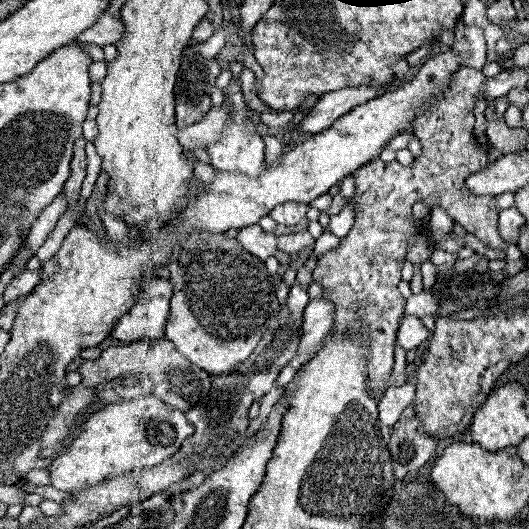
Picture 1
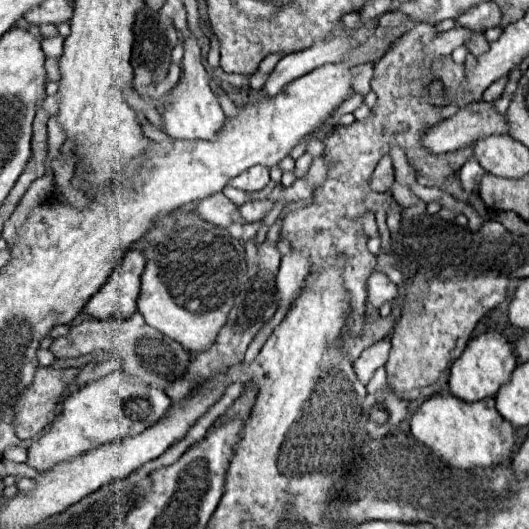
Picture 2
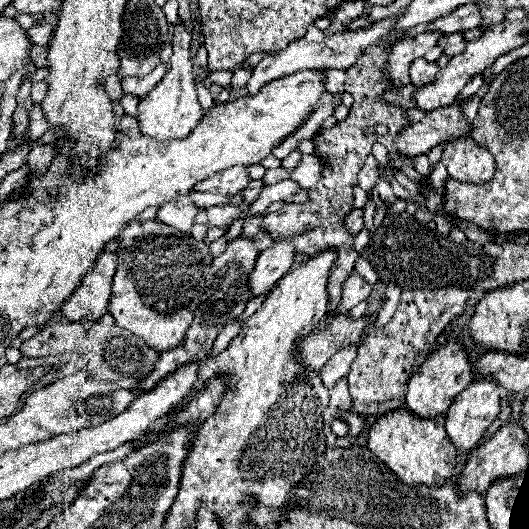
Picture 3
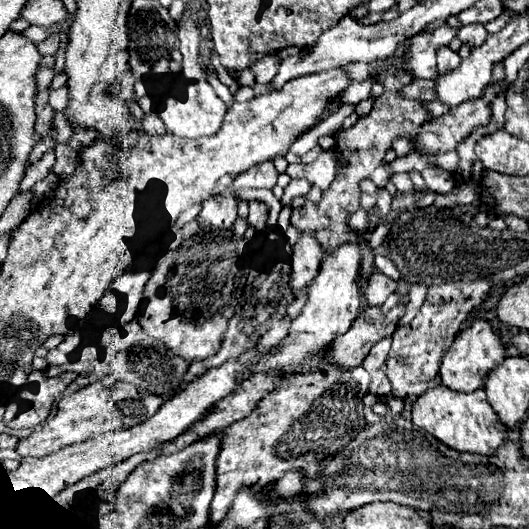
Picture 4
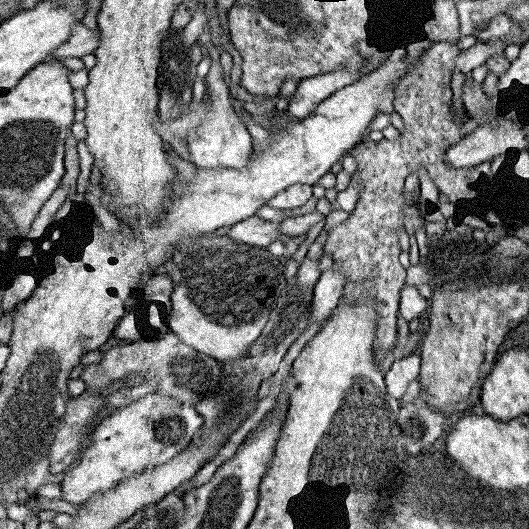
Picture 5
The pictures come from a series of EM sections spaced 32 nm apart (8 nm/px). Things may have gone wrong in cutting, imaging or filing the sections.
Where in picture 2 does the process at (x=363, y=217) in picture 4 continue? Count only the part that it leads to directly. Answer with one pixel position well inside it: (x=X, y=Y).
(x=370, y=227)

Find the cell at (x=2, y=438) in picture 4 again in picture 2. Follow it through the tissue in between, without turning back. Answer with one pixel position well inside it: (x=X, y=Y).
(x=13, y=454)

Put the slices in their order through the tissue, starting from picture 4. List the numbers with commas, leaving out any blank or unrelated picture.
4, 3, 2, 5, 1

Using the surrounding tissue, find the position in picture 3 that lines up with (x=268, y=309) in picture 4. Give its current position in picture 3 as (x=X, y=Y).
(x=227, y=302)

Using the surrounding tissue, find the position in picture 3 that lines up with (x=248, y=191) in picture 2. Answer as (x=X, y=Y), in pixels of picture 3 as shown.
(x=219, y=194)

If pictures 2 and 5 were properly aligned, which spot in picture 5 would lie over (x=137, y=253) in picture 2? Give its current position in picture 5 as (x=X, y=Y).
(x=165, y=276)

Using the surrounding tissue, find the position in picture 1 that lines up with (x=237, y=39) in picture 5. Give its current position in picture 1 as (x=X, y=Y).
(x=260, y=54)

